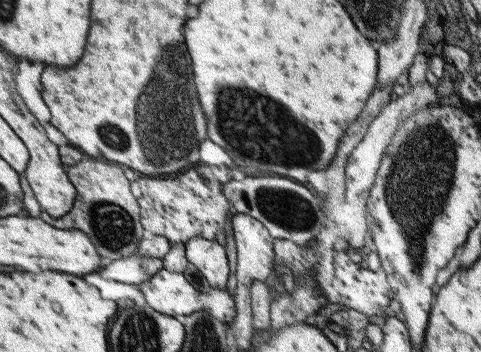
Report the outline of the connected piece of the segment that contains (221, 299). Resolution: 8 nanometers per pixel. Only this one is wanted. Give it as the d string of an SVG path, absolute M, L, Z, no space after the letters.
M165 268L160 269L151 279L140 284L140 289L149 307L169 317L184 317L195 311L205 311L229 324L236 309L234 297L227 289L213 289L211 287L209 291L200 292L187 281L183 274L171 272Z

